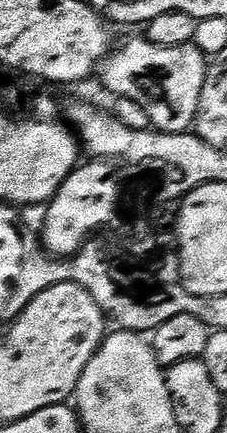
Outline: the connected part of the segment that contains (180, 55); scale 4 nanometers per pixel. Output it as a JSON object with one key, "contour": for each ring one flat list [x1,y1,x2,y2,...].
{"contour":[[140,38,128,41,123,48,115,47,101,65,100,77,111,97,132,98,132,102,138,103,148,113,151,129,188,132,198,119,207,67,208,57,195,43,165,48]]}

